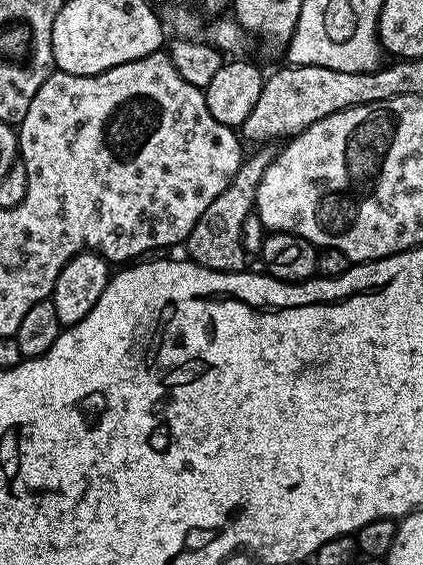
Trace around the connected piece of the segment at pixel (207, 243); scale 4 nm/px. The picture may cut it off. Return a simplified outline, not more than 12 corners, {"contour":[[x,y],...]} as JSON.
{"contour":[[278,154],[246,155],[185,243],[195,264],[242,272],[242,224]]}

